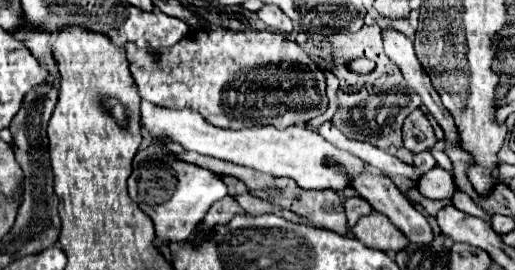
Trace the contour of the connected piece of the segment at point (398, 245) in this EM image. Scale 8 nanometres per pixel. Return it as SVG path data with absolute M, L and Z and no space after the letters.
M372 212L370 216L360 218L350 232L364 246L380 252L388 252L388 250L400 252L404 250L404 246L408 246L404 234L396 230L396 226L386 216L380 216L380 212Z

